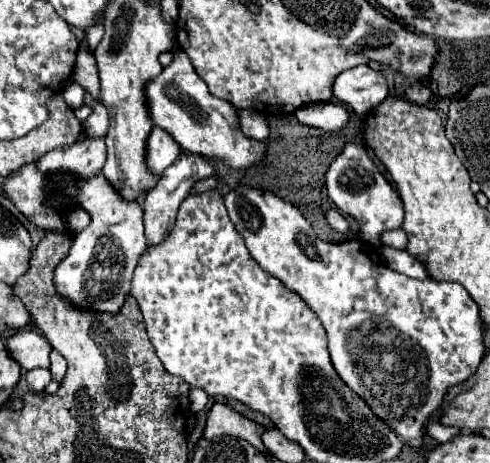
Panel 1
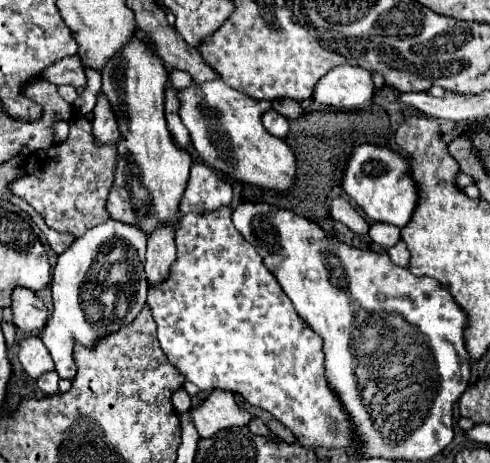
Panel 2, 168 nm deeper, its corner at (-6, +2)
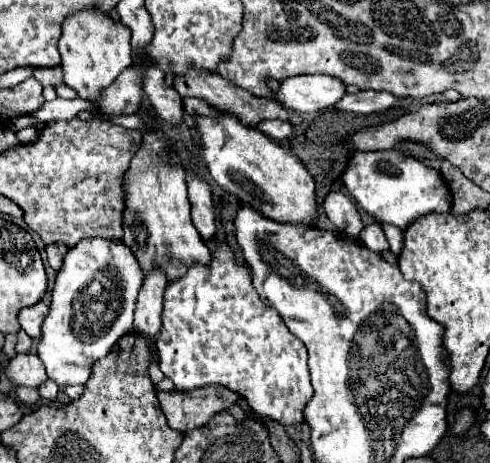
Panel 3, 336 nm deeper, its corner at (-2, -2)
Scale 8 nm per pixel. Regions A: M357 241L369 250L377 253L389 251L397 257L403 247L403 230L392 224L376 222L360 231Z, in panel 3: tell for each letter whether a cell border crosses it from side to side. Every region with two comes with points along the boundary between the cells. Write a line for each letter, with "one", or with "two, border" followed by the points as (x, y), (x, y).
A: two, border (381, 223), (380, 225), (388, 242), (389, 250)

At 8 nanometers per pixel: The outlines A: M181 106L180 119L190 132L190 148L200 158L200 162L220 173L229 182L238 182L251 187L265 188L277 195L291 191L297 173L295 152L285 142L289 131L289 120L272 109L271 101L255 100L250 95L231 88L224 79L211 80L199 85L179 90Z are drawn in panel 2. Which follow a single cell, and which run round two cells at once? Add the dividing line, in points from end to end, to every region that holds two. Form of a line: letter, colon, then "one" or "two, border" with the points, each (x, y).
A: two, border (271, 109), (268, 109), (261, 116), (263, 127), (269, 133), (284, 139)

